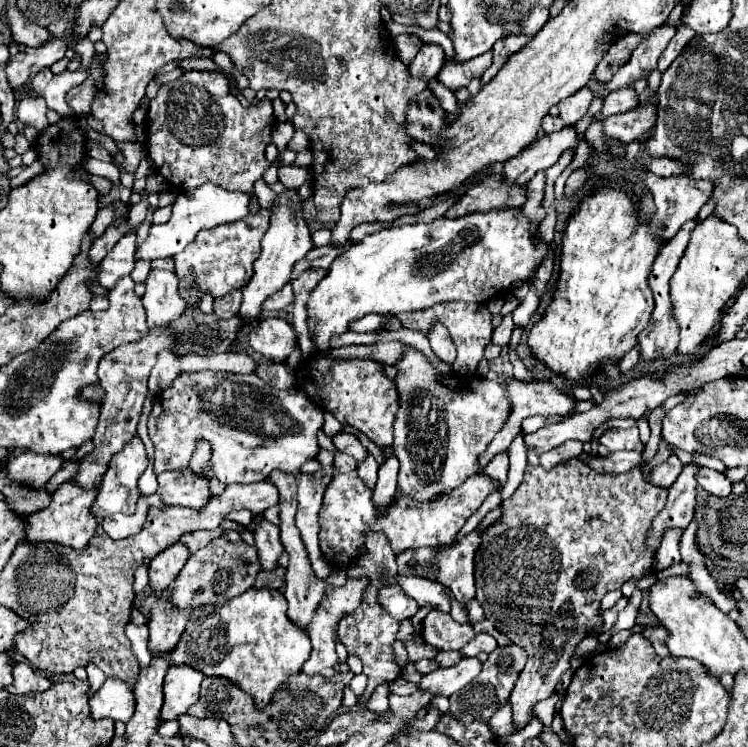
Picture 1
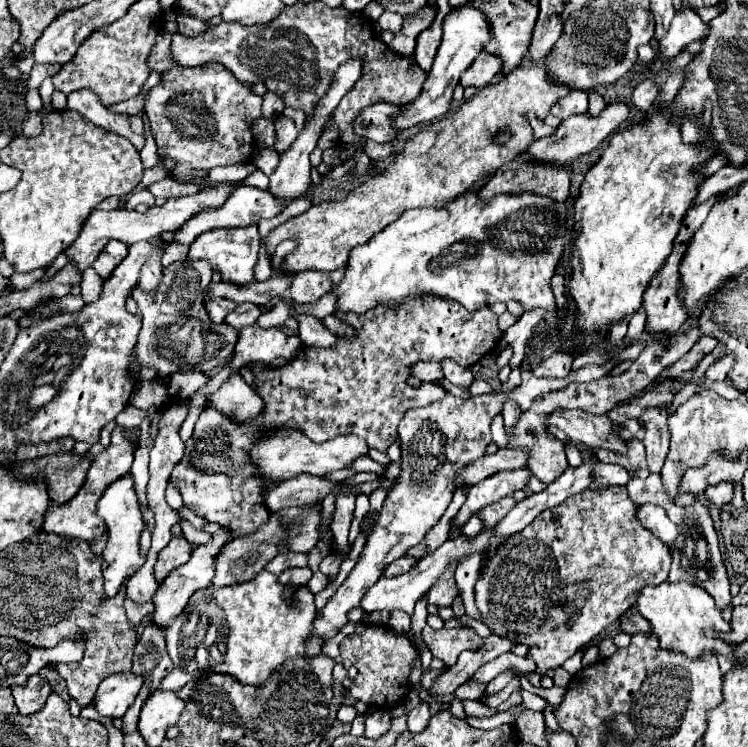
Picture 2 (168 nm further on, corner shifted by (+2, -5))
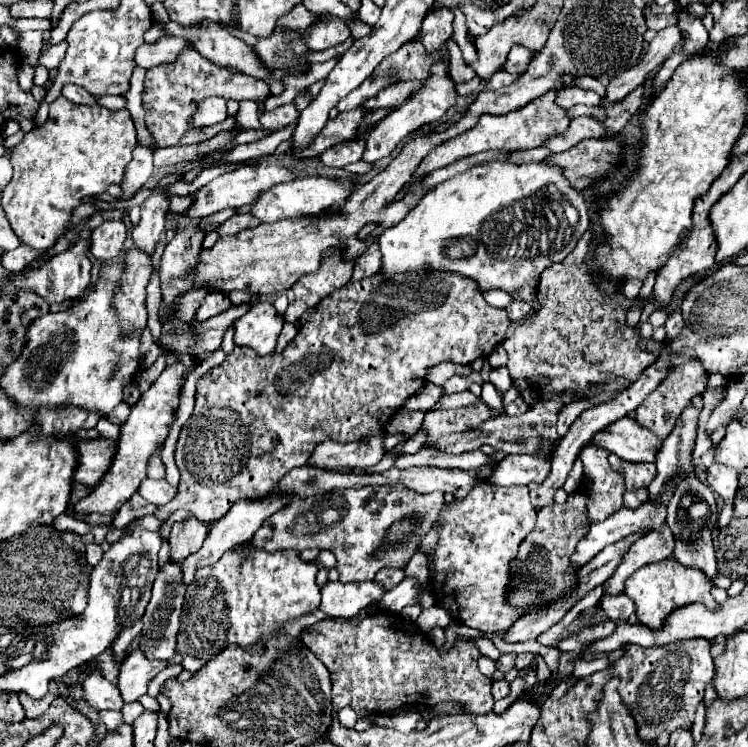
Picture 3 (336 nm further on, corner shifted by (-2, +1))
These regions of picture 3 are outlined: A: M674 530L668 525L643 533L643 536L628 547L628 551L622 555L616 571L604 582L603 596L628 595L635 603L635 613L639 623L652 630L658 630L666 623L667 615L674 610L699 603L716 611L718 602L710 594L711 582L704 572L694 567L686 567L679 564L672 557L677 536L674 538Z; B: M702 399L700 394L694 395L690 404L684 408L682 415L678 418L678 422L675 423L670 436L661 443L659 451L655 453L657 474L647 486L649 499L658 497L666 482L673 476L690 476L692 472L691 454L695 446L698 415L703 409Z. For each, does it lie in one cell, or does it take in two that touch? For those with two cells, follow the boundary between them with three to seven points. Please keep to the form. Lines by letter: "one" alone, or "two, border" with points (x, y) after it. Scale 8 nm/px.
A: two, border (671, 557), (642, 565), (636, 569), (625, 580), (624, 592)
B: one

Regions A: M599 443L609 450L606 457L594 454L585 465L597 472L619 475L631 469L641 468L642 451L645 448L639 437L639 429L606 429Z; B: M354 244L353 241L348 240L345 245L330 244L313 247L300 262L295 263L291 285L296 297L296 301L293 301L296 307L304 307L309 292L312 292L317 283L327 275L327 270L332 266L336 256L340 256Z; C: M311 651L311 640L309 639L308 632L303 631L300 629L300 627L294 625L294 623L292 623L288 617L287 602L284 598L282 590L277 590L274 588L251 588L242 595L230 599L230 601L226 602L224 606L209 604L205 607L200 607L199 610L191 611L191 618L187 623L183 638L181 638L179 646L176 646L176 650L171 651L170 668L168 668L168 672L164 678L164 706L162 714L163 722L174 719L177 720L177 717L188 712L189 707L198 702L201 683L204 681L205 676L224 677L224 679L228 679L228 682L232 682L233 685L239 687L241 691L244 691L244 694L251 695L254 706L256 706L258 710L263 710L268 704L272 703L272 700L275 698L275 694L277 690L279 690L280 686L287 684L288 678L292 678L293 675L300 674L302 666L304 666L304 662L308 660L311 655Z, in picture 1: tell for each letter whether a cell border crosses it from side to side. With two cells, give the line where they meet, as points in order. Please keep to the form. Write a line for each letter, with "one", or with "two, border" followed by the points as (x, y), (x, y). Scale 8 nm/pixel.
A: two, border (609, 452), (623, 449), (635, 449), (641, 452)
B: two, border (327, 269), (311, 267), (291, 280)
C: two, border (170, 663), (188, 664), (199, 670), (204, 676)

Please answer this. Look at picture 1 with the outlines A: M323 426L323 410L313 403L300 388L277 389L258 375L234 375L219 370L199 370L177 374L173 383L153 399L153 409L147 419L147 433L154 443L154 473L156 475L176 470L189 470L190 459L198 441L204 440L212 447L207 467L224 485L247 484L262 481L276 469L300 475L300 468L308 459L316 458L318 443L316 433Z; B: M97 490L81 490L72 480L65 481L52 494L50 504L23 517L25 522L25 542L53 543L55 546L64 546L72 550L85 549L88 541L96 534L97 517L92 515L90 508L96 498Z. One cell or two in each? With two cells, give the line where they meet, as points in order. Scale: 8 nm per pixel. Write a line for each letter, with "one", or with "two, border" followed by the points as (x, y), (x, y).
A: one
B: one

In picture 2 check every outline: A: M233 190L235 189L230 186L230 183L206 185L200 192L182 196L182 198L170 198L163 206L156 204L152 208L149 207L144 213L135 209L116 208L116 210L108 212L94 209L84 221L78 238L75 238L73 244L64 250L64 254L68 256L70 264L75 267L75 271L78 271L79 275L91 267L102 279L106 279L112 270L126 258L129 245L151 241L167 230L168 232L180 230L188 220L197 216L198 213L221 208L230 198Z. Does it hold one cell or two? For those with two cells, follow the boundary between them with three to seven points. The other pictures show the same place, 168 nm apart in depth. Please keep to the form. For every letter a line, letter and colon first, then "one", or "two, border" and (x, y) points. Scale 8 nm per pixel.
A: two, border (128, 245), (117, 238), (111, 239), (93, 260), (91, 266)

